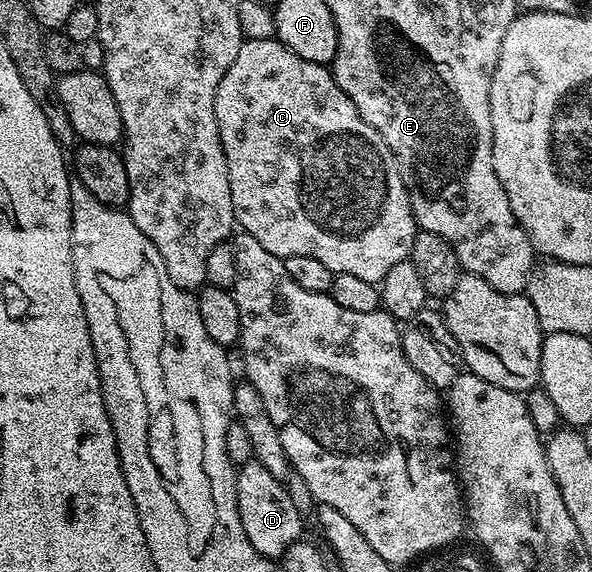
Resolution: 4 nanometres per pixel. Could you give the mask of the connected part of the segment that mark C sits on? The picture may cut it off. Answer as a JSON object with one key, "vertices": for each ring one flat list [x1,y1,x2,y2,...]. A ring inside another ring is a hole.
{"vertices":[[277,38,243,41,240,45,240,53,236,53,236,61,228,65,228,73,224,73,216,89,216,125,220,129,220,141,228,165,228,189,232,193,235,224,245,234,256,237,256,241,260,241,260,245,264,245,268,253,278,256,281,260,293,255,316,257,316,261,328,265,328,269,332,269,335,275,352,273,363,281,376,284,381,284,382,278,386,276,388,269,392,269,392,265,400,265,409,260,412,241,420,228,414,222,410,194,406,191,404,181,400,177,396,157,392,149,388,149,384,137,380,137,380,133,376,133,376,129,372,129,372,125,368,125,368,121,360,117,356,105,352,105,348,93,340,89,329,66,304,61,304,57,296,57,296,53,292,53,292,49,279,43]]}

